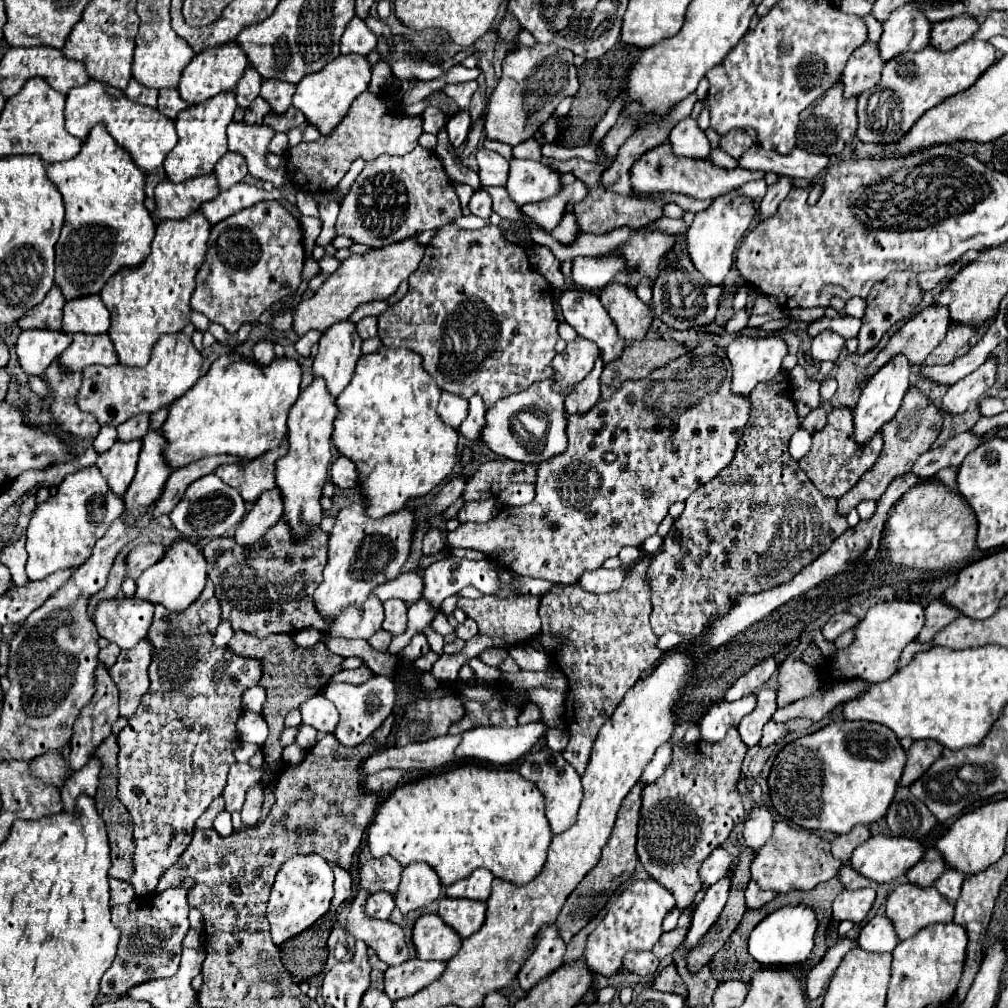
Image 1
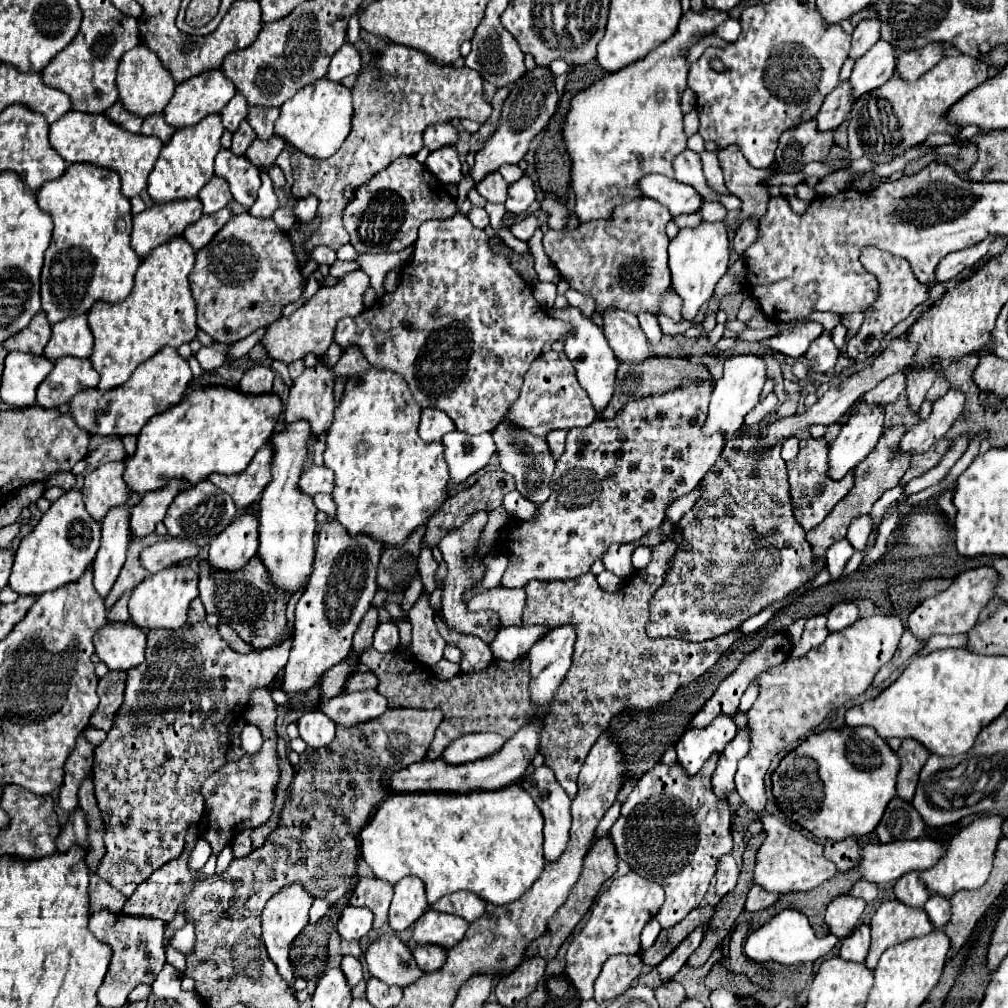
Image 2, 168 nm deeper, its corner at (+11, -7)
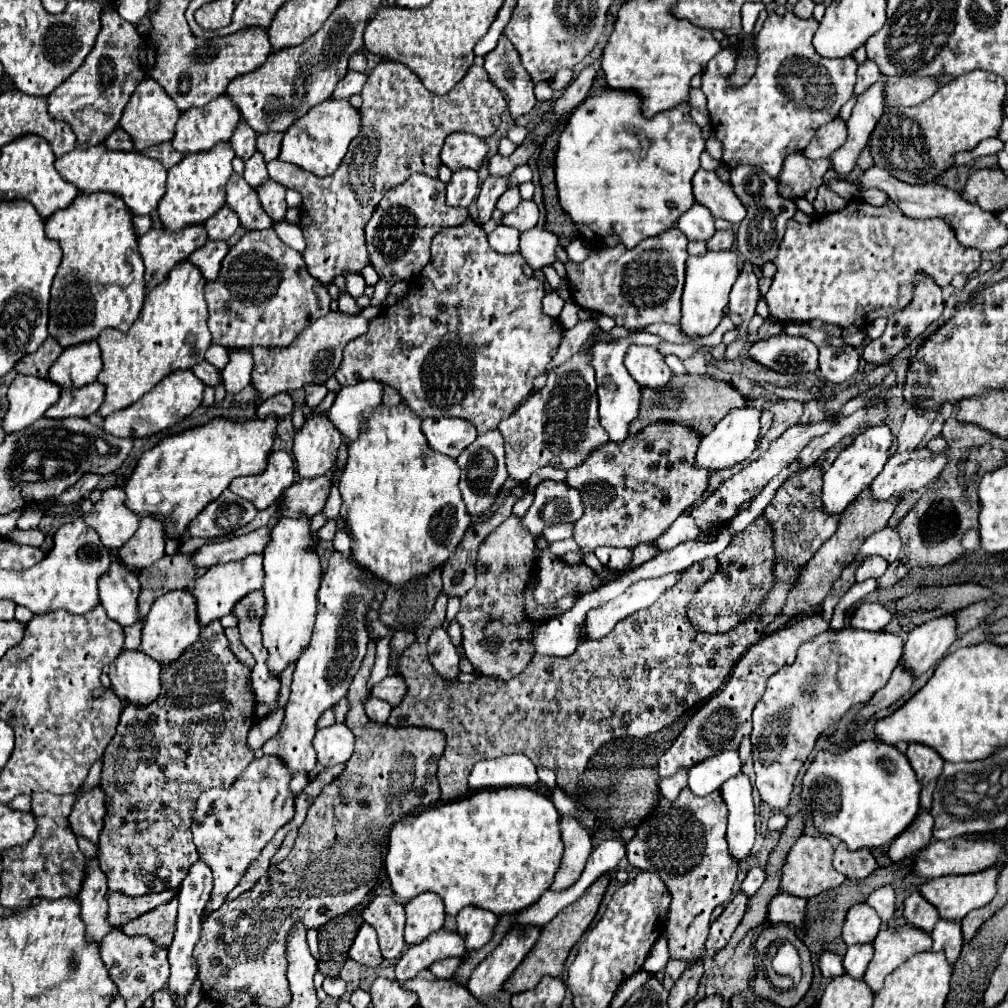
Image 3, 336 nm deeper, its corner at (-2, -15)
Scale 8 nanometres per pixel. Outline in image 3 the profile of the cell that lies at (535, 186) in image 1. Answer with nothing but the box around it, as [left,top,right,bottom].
[502,200,540,232]

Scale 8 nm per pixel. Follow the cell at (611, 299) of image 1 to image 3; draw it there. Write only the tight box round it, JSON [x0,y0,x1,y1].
[624,346,672,388]

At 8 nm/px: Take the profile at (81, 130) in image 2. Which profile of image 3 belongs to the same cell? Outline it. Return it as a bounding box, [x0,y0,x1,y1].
[54,144,166,216]

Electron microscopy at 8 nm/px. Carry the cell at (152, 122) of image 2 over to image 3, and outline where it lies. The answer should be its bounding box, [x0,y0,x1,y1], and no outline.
[146,142,184,170]

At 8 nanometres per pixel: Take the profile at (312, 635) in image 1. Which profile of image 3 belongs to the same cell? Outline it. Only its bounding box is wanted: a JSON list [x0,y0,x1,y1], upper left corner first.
[98,620,256,896]

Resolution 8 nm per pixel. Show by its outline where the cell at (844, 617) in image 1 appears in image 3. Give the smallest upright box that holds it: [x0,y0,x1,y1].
[850,602,892,632]

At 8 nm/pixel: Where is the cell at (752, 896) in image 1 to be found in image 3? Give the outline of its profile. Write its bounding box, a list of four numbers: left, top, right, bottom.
[768,892,806,932]

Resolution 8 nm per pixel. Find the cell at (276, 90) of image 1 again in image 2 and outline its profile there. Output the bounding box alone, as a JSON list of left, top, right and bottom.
[249,108,279,140]

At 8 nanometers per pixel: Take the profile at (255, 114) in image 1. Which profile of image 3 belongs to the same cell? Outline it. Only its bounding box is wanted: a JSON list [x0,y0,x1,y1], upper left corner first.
[244,152,268,190]

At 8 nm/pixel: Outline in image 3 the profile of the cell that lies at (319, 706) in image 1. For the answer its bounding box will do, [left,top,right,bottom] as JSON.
[312,724,354,766]

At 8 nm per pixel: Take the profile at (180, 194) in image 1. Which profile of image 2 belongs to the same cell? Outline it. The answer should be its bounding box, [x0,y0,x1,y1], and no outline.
[131,198,203,258]

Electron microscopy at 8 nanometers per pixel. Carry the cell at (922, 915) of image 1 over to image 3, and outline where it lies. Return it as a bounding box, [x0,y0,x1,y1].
[862,924,932,994]

